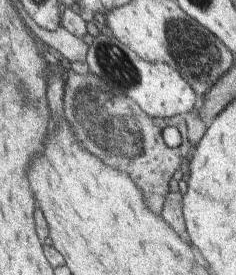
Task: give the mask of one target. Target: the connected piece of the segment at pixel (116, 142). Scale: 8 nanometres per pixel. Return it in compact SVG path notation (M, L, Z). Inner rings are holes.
M68 69L63 74L63 80L63 101L54 99L52 103L54 117L64 115L64 119L74 127L73 133L76 133L75 137L78 137L80 147L100 157L106 165L118 167L118 170L130 175L134 183L142 189L148 209L160 213L169 194L168 182L176 170L180 169L184 159L192 155L193 146L186 134L184 115L166 119L152 118L142 113L141 107L129 98L116 99L108 95L101 79L92 73L82 75L80 72ZM136 123L140 123L140 127L144 123L144 131L138 131L138 135L136 135ZM170 126L176 127L181 133L181 144L177 148L170 148L162 139L162 129Z

